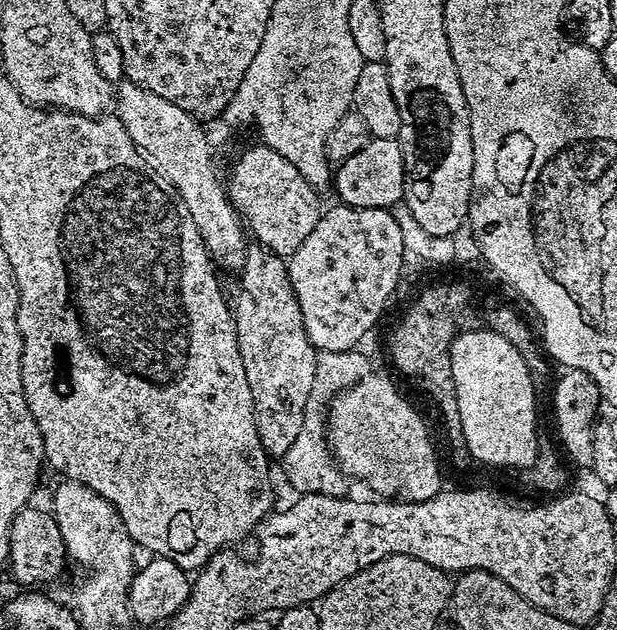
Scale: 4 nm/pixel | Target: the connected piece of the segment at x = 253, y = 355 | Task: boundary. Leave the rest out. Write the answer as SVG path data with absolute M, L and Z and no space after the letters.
M263 247L249 248L245 255L244 268L238 273L240 290L234 297L234 320L238 351L242 355L242 368L246 370L246 383L250 383L252 404L256 410L254 423L260 445L269 458L280 459L302 435L304 412L308 409L314 385L315 363L318 351L308 342L304 331L298 301L289 285L288 266L285 258L269 253Z

